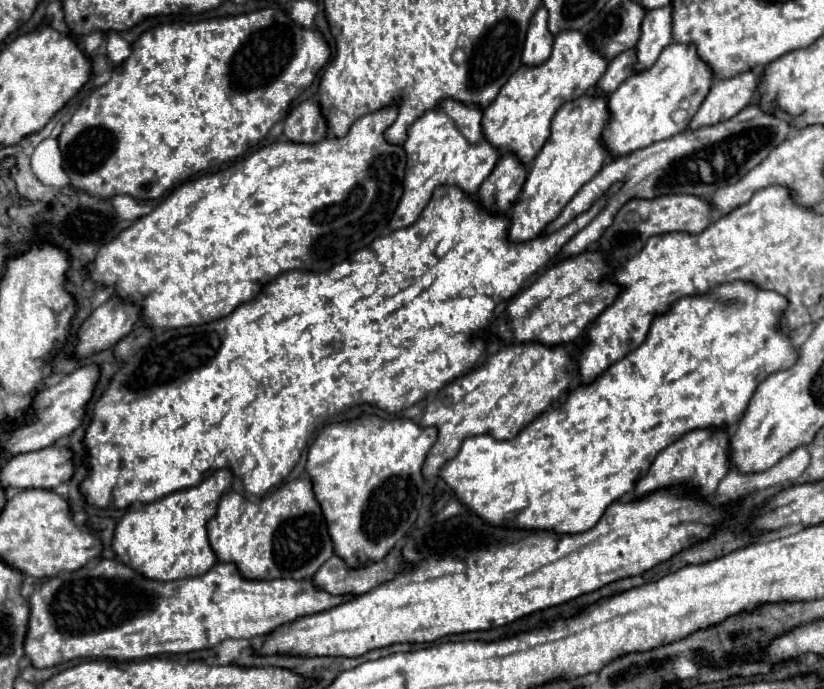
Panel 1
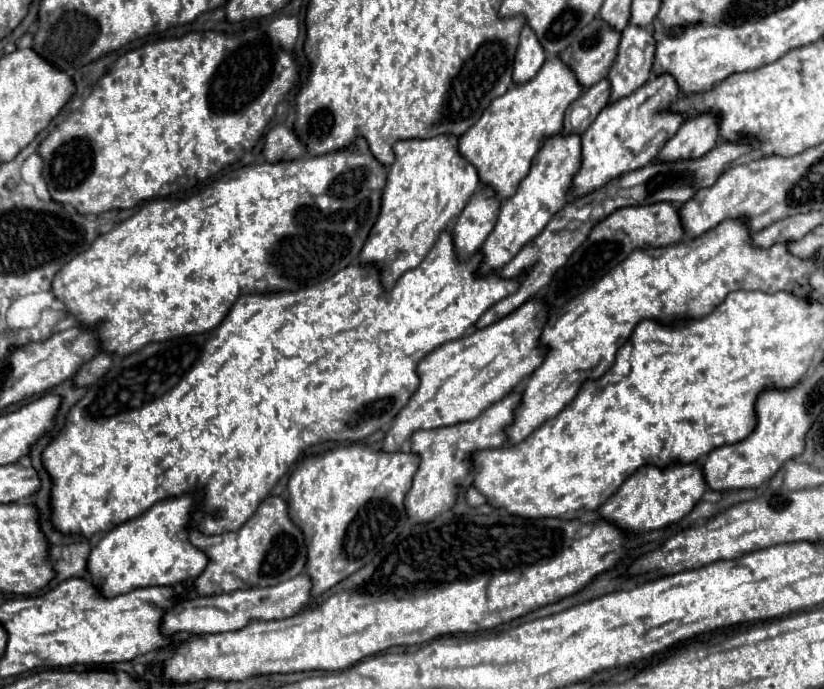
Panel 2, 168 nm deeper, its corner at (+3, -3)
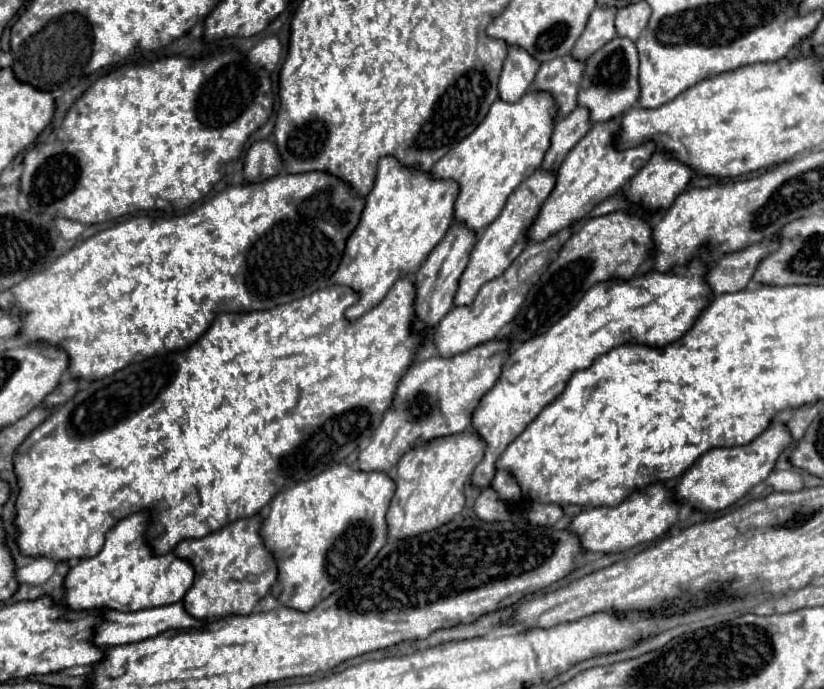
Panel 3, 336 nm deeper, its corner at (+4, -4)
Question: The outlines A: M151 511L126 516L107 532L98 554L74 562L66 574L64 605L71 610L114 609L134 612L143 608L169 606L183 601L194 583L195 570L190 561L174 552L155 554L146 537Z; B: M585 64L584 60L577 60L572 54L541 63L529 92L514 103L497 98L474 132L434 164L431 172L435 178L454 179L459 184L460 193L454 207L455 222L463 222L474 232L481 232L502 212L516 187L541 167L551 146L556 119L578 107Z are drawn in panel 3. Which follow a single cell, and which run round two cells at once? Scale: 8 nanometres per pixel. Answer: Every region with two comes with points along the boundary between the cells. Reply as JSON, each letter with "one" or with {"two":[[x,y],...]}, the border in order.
{"A":"one","B":{"two":[[532,88],[548,91],[553,96],[558,110],[558,117]]}}

